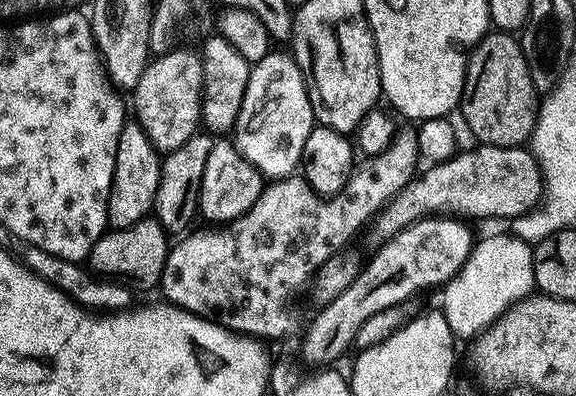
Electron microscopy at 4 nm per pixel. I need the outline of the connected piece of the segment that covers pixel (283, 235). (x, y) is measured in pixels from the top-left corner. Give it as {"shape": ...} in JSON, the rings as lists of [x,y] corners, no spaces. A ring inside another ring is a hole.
{"shape":[[[407,125],[407,128],[396,130],[395,137],[387,149],[380,155],[372,155],[366,161],[352,170],[351,176],[347,179],[345,193],[324,197],[316,194],[313,188],[308,185],[306,179],[302,174],[296,173],[287,176],[285,179],[278,179],[271,181],[264,186],[263,191],[257,197],[257,201],[251,206],[247,212],[241,216],[240,219],[234,219],[232,223],[220,226],[218,229],[207,229],[211,231],[199,231],[196,235],[187,233],[182,236],[183,239],[179,244],[172,246],[167,252],[167,260],[165,261],[165,269],[163,270],[163,277],[161,280],[161,292],[163,291],[162,298],[166,302],[185,309],[194,315],[200,315],[202,319],[212,319],[213,322],[219,323],[222,327],[227,327],[230,331],[237,331],[241,335],[250,335],[260,341],[268,341],[267,339],[283,339],[286,335],[291,335],[295,331],[295,326],[298,325],[299,319],[291,312],[291,298],[302,289],[303,286],[312,282],[313,276],[319,270],[319,267],[325,265],[325,261],[329,261],[329,257],[333,257],[337,252],[344,250],[348,246],[347,243],[371,218],[374,220],[403,190],[404,187],[413,179],[417,173],[415,166],[421,163],[421,156],[419,154],[419,146],[417,145],[417,131],[414,126]]]}

